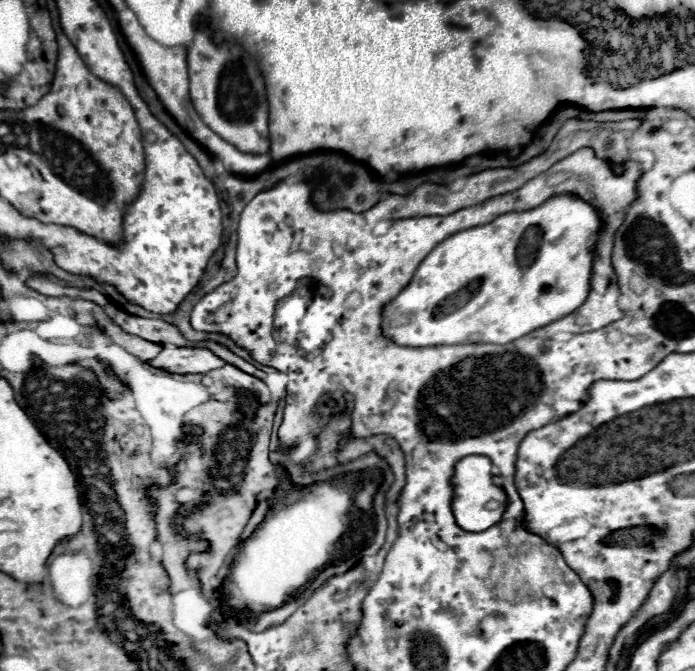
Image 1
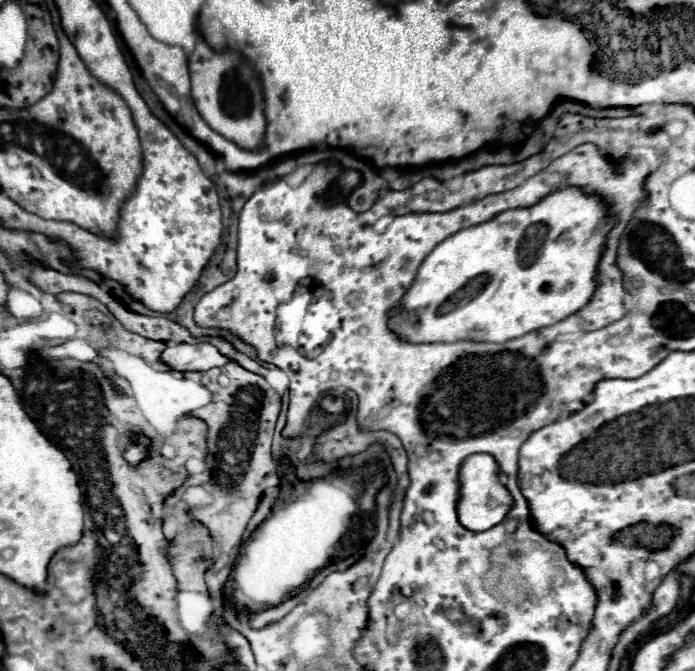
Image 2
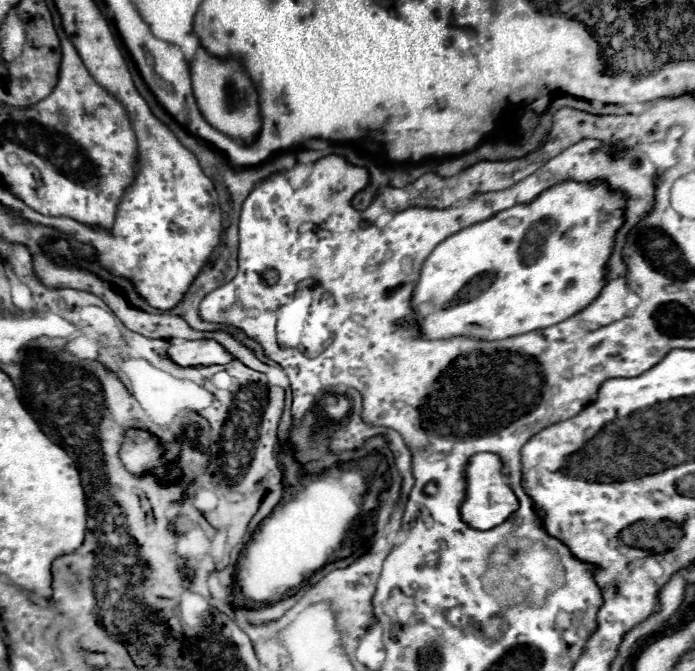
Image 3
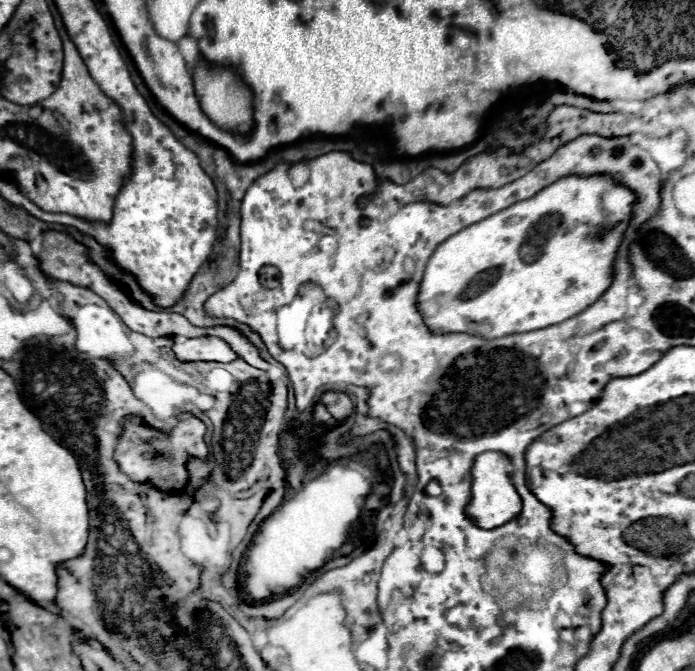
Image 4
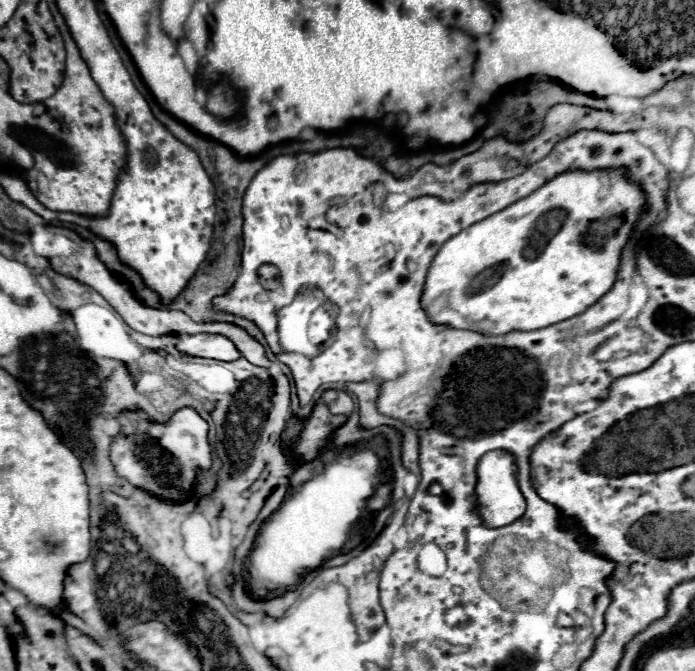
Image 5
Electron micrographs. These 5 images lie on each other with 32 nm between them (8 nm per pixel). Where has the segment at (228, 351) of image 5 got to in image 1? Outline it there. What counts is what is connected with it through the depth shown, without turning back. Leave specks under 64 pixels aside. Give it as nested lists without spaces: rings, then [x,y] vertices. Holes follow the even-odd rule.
[[[162,348],[162,352],[148,360],[150,366],[168,374],[206,374],[214,368],[222,368],[224,362],[206,348]]]

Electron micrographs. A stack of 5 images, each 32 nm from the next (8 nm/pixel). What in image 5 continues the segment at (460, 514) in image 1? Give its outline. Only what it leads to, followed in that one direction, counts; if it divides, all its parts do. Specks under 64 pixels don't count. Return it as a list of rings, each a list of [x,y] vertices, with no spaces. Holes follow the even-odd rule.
[[[504,450],[486,452],[478,460],[474,492],[476,492],[474,512],[480,516],[480,520],[486,528],[506,526],[506,524],[518,520],[526,510],[526,502],[524,502],[524,496],[518,490],[518,482],[516,482],[516,474],[514,474],[514,456],[504,452]]]

